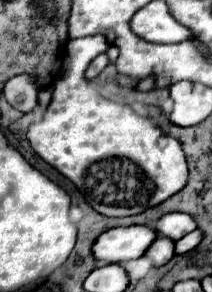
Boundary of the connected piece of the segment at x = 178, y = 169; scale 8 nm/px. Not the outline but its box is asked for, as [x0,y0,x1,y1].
[28,34,188,216]

